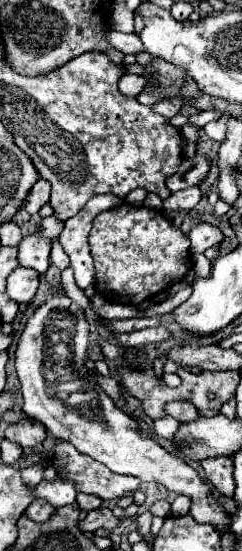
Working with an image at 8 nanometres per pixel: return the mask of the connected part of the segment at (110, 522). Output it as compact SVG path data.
M101 506L101 508L95 508L95 510L87 512L81 530L83 530L83 532L95 532L95 530L99 530L99 528L115 530L117 526L121 526L121 522L123 522L123 520L117 518L117 516L111 512L111 508Z

